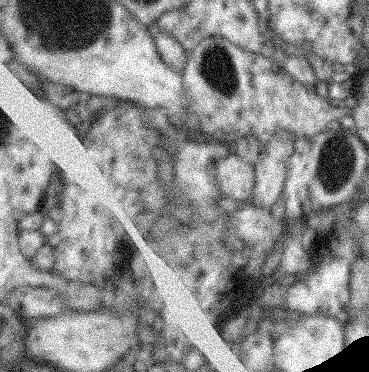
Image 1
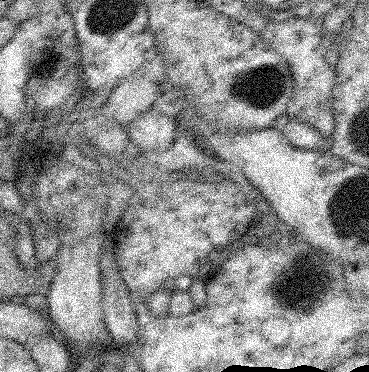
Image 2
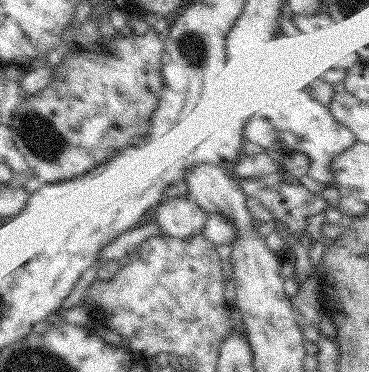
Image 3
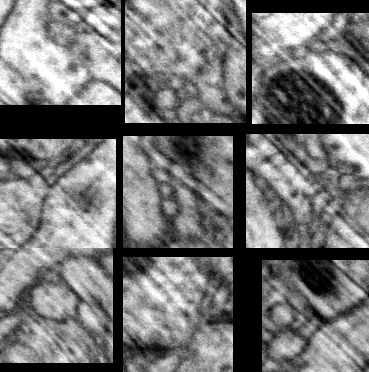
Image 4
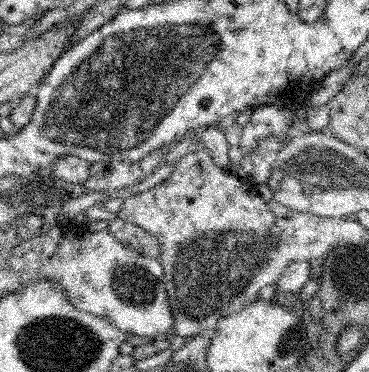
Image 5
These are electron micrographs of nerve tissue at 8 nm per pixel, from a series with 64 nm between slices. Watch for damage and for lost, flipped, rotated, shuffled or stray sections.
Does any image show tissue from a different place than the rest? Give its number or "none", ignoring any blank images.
5

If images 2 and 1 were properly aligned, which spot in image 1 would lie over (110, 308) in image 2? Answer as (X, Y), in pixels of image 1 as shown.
(61, 309)

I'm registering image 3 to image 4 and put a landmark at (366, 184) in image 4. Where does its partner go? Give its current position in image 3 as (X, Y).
(367, 208)

